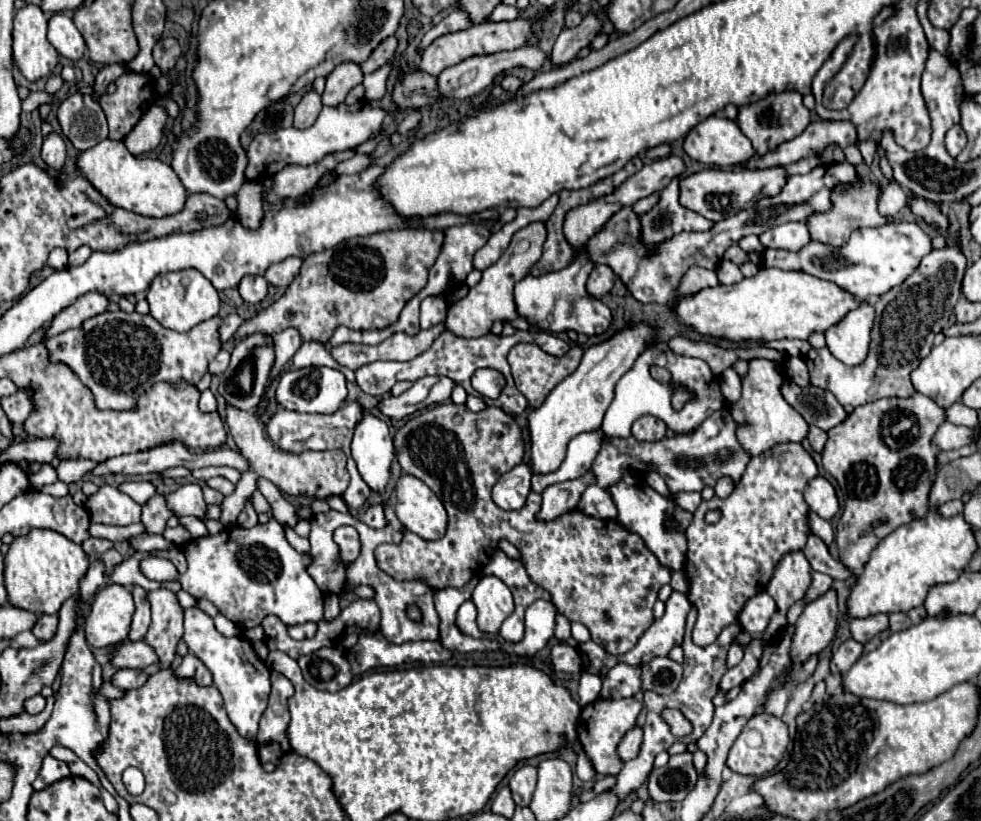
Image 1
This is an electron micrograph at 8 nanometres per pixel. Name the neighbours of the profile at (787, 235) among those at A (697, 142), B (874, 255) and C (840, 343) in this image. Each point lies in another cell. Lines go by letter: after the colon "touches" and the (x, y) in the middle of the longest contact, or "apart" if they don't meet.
A: apart
B: touches (788, 250)
C: apart

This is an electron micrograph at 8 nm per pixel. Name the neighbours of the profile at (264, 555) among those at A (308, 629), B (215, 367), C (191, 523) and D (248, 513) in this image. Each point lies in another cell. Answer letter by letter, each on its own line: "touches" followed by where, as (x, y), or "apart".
A: touches (302, 623)
B: apart
C: touches (199, 536)
D: touches (245, 526)

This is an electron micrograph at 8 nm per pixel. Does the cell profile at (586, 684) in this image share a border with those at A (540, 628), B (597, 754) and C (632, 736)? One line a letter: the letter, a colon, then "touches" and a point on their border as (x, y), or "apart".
A: apart
B: touches (588, 703)
C: apart

